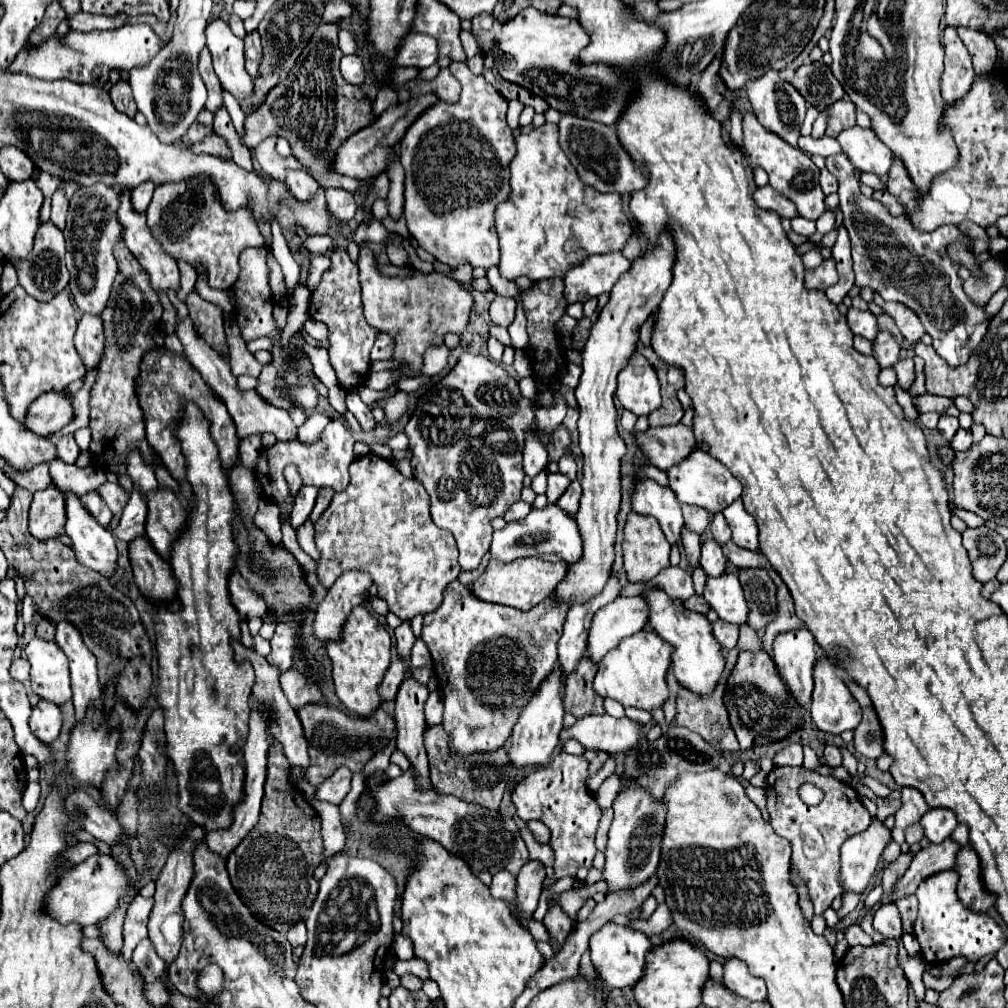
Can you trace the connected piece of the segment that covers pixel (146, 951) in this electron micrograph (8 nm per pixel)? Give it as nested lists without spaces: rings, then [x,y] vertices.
[[[143,939],[135,947],[133,963],[139,967],[146,982],[155,982],[157,978],[161,977],[165,969],[165,962],[157,955],[157,951],[149,939]]]

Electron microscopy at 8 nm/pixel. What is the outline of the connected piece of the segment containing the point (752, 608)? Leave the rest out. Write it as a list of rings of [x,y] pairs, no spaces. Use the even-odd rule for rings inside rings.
[[[741,569],[739,581],[745,591],[749,615],[747,625],[763,629],[777,617],[777,589],[765,569]]]

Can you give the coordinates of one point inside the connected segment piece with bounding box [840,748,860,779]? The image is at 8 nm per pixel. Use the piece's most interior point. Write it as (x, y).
(850, 762)

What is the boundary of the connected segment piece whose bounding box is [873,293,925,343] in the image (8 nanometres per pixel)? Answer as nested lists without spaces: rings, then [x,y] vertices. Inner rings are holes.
[[[879,293],[873,295],[873,301],[875,301],[877,305],[881,305],[881,309],[883,309],[887,315],[893,317],[895,325],[899,327],[899,331],[903,333],[903,337],[905,337],[909,343],[917,343],[917,341],[925,335],[925,329],[923,329],[921,321],[917,319],[917,315],[915,315],[909,307],[905,307],[905,305],[901,305],[901,303],[889,303],[889,301],[885,301]]]

